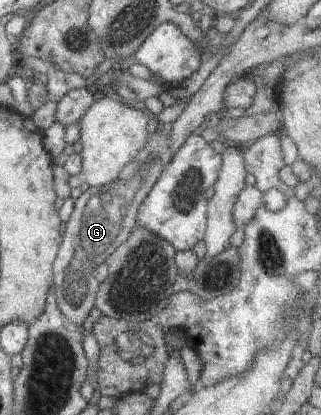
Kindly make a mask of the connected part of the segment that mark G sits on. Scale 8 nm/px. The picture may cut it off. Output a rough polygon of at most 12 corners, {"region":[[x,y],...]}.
{"region":[[170,131],[148,135],[116,180],[90,187],[53,264],[56,306],[82,325],[94,268],[135,229],[169,162]]}

